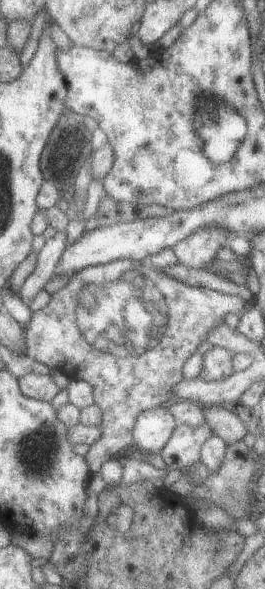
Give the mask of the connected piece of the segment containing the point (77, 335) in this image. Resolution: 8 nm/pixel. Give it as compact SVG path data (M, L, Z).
M120 259L74 272L64 287L49 297L45 307L32 312L25 327L25 356L36 361L40 368L57 369L71 380L87 381L94 387L93 404L100 409L101 434L83 457L90 472L97 474L110 455L132 446L127 430L132 429L137 412L168 406L173 401L172 387L184 378L183 362L206 340L206 333L223 321L226 313L241 316L249 305L239 297L184 285L142 260Z

